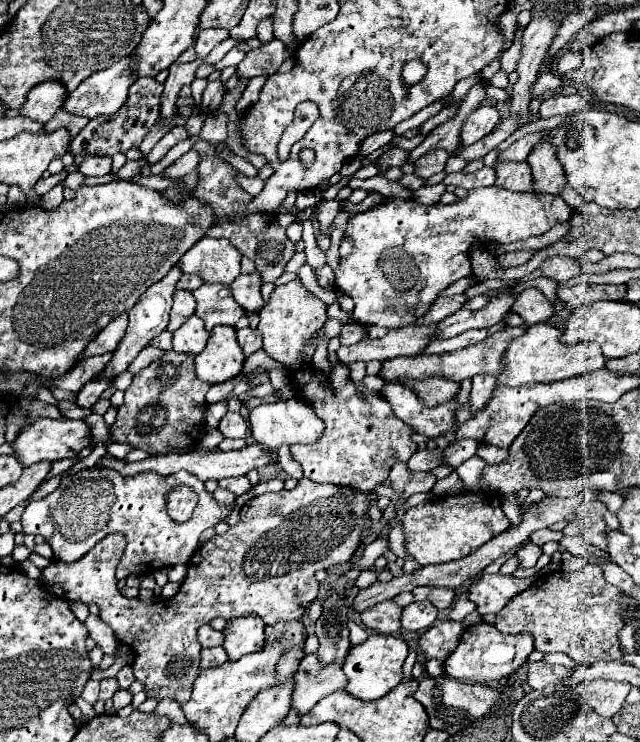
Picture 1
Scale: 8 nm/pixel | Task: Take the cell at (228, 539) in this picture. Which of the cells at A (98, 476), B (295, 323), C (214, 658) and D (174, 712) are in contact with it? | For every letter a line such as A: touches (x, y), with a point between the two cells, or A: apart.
A: touches (93, 546)
B: touches (336, 484)
C: touches (200, 659)
D: touches (171, 698)

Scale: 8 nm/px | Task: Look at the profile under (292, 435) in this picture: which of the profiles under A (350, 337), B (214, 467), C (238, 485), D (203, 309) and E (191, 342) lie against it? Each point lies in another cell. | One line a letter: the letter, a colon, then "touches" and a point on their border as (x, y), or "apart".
A: apart
B: touches (265, 447)
C: apart
D: apart
E: apart

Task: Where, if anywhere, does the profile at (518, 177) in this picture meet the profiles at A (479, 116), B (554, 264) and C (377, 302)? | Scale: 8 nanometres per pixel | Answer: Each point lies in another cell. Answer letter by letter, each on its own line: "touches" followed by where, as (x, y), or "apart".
A: apart
B: apart
C: touches (511, 189)

